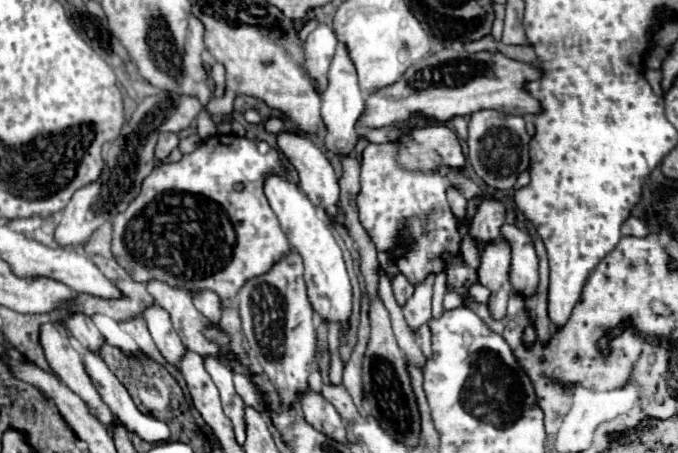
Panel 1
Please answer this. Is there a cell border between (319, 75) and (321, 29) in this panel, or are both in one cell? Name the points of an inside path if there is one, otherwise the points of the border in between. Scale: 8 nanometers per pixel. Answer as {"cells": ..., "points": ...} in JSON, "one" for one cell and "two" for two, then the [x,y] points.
{"cells":"one","points":[[320,52]]}

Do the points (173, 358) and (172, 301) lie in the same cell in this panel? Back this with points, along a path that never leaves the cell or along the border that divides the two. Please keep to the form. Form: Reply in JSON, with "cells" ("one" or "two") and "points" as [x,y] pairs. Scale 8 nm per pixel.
{"cells":"two","points":[[154,303],[167,310],[167,315],[170,315],[174,330],[184,343],[185,349]]}

